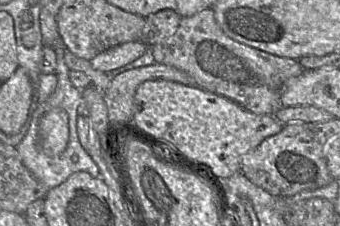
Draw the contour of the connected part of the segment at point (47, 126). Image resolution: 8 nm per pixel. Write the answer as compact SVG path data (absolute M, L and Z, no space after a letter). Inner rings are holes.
M62 108L48 111L40 124L40 143L44 154L50 158L59 158L69 142L69 117Z

